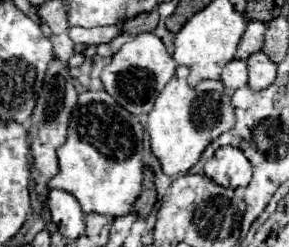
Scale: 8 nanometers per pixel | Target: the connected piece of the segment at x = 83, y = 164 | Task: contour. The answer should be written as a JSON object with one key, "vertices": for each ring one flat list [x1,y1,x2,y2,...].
{"vertices":[[106,91,80,93,70,117,68,139,58,149,60,171,50,179,50,187,72,193,84,213,128,215,142,193,142,137,144,127,138,119,126,113]]}

